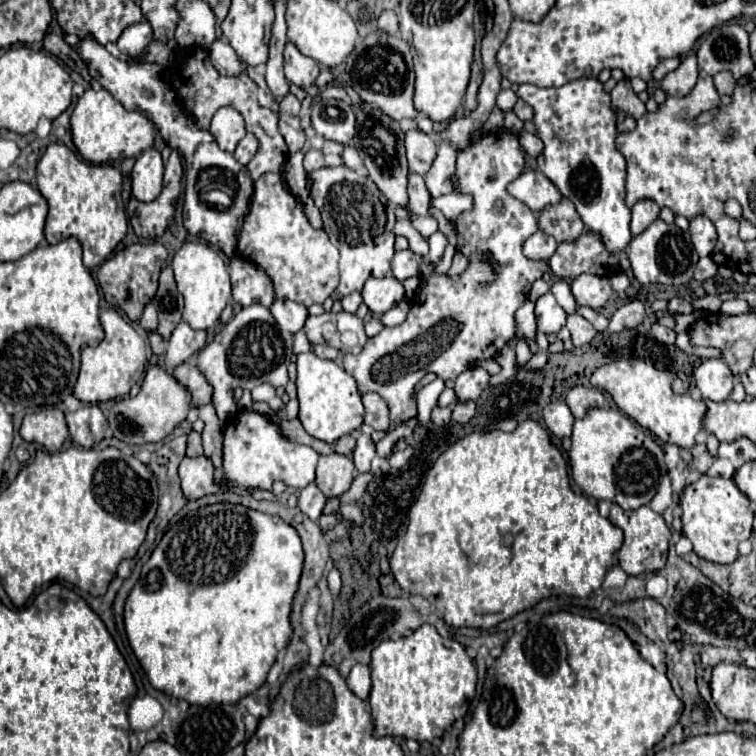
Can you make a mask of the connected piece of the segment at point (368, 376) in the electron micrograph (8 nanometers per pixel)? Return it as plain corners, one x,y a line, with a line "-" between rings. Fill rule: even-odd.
510,133
482,135
470,147
460,151
456,167
456,189
474,197
474,209
458,215
458,219
454,221
458,233
458,251
470,259
468,269
456,277
436,274
426,278
422,283
420,295
416,295
416,299
410,305
404,323
396,327
384,327
376,337
370,337
360,355
344,355
344,369
356,379
358,391
362,395
378,393
388,403
390,419
394,421
394,425
400,425
416,415
414,391
426,373
434,373
436,377
448,381
456,379
462,371
466,371
474,359
496,357
496,353
508,343
508,339
514,337
516,309
528,299
532,283
538,277
542,277
542,273
548,269
546,261
532,261
522,253
524,241
538,231
536,217
526,205
522,205
522,201
506,193
506,185
514,181
524,169
524,153
518,143
518,137
-
444,323
454,325
454,331
458,333
452,337
452,333
446,335
442,331
436,331
436,327
446,327

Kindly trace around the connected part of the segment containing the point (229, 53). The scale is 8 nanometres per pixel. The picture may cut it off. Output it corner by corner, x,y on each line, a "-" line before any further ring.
214,41
214,45
210,45
210,49
208,49
208,57
210,57
212,65
218,69
218,73
222,73
222,75
242,73
242,61
234,53
234,49
224,41

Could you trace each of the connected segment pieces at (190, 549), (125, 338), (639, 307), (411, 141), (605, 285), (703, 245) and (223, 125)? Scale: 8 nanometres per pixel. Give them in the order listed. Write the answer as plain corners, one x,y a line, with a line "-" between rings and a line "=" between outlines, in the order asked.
216,503
206,505
196,511
190,511
186,517
182,517
178,523
174,523
162,537
162,541
152,551
150,559
144,563
138,583
134,585
132,593
128,595
126,607
124,607
124,625
126,635
132,645
134,655
138,657
142,669
146,671
150,683
154,689
164,691
166,695
178,697
188,701
190,705
210,705
210,703
236,703
238,699
254,693
264,681
266,675
276,661
276,655
286,649
292,637
292,625
290,625
290,613
292,613
292,601
294,593
298,591
298,581
302,575
304,565
304,549
298,531
292,525
286,525
280,517
258,513
254,509
246,509
242,505
234,503
=
106,309
100,313
100,323
104,327
104,341
98,347
86,347
82,351
80,375
74,385
74,395
82,403
102,403
130,393
130,387
144,375
148,364
148,345
136,329
122,319
116,309
=
632,301
622,305
610,319
608,333
620,333
624,329
634,329
644,319
644,305
640,301
=
416,129
408,131
404,141
406,141
410,171
418,175
426,175
436,157
436,141
432,139
432,135
424,135
=
580,275
572,281
572,293
574,293
578,305
600,309
610,299
612,287
610,287
610,281
606,277
=
692,217
690,219
690,237
700,257
708,257
716,245
716,227
708,217
=
222,107
216,111
212,125
210,125
210,133
214,135
216,143
224,149
224,151
234,151
236,145
240,143
240,139
246,135
244,129
244,119
238,111
230,109
230,107

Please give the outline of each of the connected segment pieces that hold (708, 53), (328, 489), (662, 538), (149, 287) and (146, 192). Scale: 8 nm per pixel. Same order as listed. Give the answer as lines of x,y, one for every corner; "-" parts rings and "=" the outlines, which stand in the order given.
728,23
712,29
700,43
698,67
708,75
720,71
732,71
736,79
754,71
754,63
748,51
748,33
738,23
=
332,453
320,455
316,469
316,485
326,497
340,497
354,481
354,463
350,457
=
612,505
608,519
618,525
624,531
624,545
618,551
618,561
620,567
628,573
628,575
644,575
644,573
652,573
658,571
666,565
666,553
668,553
668,543
670,543
670,529
664,523
662,515
654,513
648,505
634,509
634,511
626,511
620,505
=
134,243
122,251
118,251
114,257
110,257
108,261
104,261
104,265
98,269
98,283
100,289
104,293
104,297
108,299
108,303
116,309
120,309
124,315
128,315
128,319
138,321
142,317
142,309
144,305
138,303
148,303
156,289
158,289
158,275
160,269
166,261
168,253
166,247
160,243
=
156,149
140,153
132,169
132,195
138,201
154,201
162,191
164,163

